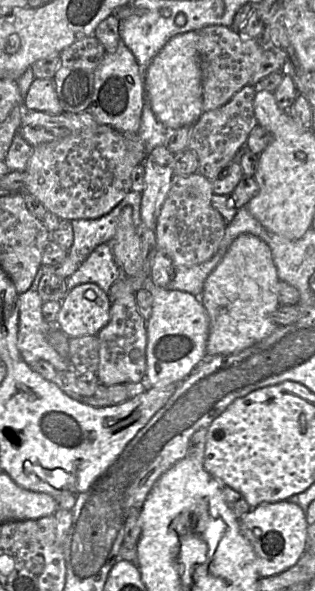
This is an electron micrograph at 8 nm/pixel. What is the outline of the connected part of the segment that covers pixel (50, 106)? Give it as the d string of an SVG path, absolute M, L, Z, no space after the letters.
M35 78L24 99L28 110L40 111L51 115L63 113L53 79Z

